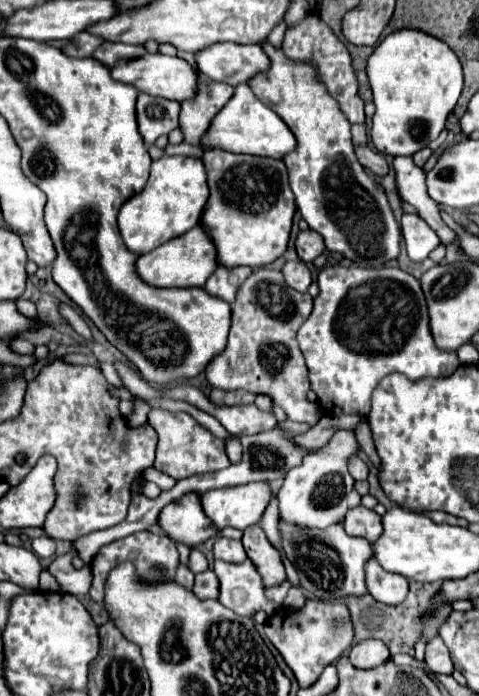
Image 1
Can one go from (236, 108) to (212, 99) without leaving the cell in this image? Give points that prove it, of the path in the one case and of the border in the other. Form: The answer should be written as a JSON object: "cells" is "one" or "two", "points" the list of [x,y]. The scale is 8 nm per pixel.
{"cells":"two","points":[[203,145],[204,136],[208,133],[212,120],[230,101],[230,98],[234,95],[235,87]]}

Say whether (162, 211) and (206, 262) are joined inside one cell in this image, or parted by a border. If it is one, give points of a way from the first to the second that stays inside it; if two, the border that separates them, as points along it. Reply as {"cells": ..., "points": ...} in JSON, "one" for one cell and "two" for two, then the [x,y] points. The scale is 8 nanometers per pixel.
{"cells":"two","points":[[138,256],[154,251],[154,248],[158,248],[158,246],[189,232],[200,224]]}

